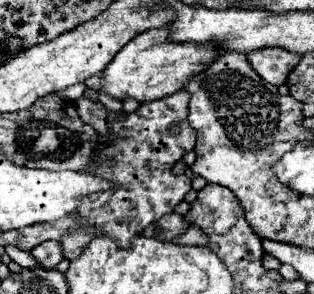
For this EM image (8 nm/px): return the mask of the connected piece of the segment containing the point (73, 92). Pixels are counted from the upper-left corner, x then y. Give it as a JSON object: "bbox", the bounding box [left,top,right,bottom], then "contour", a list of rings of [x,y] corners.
{"bbox":[56,83,86,101],"contour":[[[81,83],[62,90],[61,92],[56,92],[56,94],[57,96],[61,96],[61,98],[65,98],[65,100],[75,101],[84,94],[86,88],[85,84]]]}

